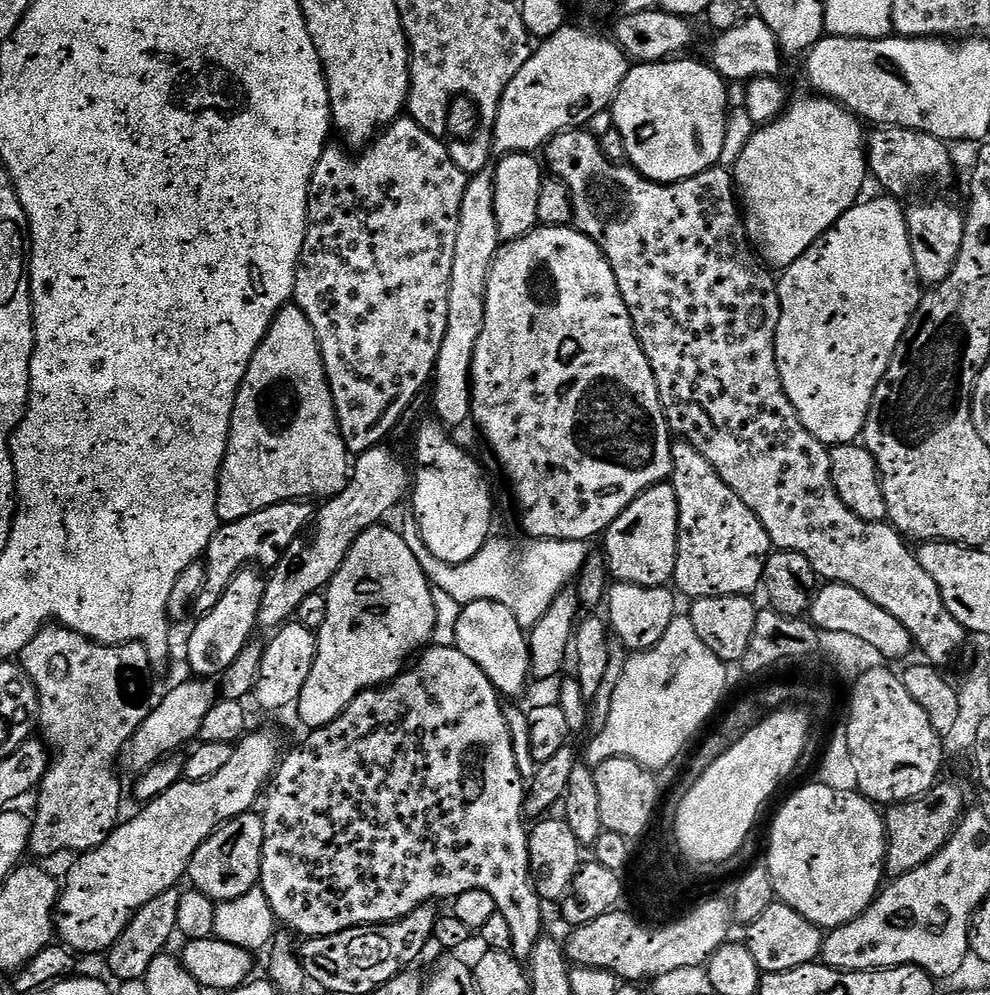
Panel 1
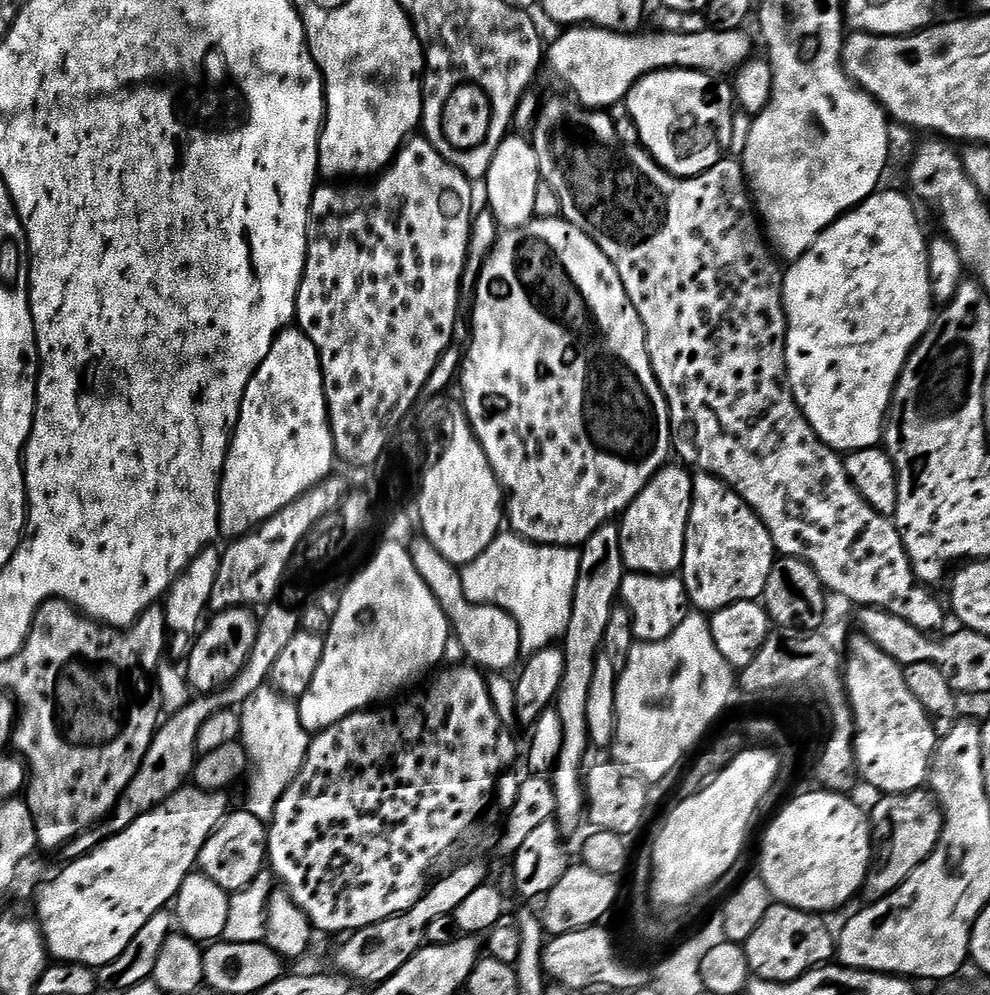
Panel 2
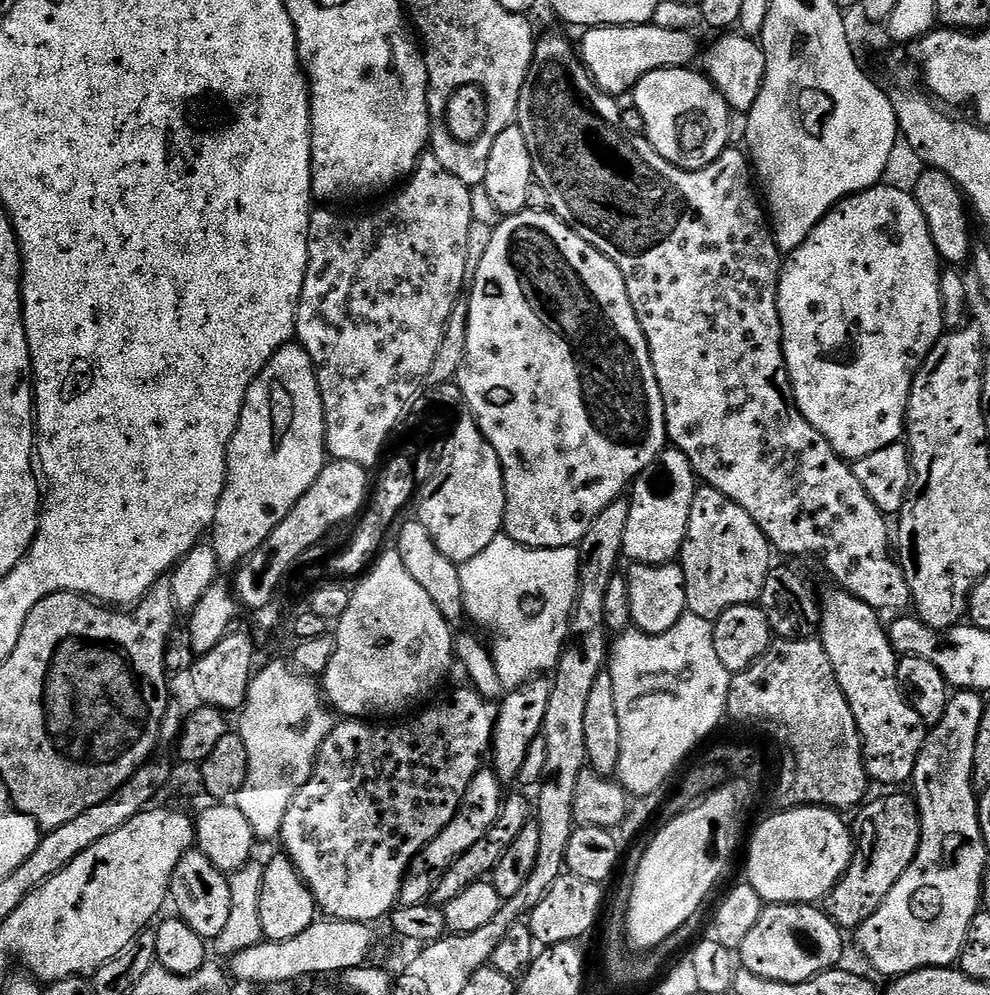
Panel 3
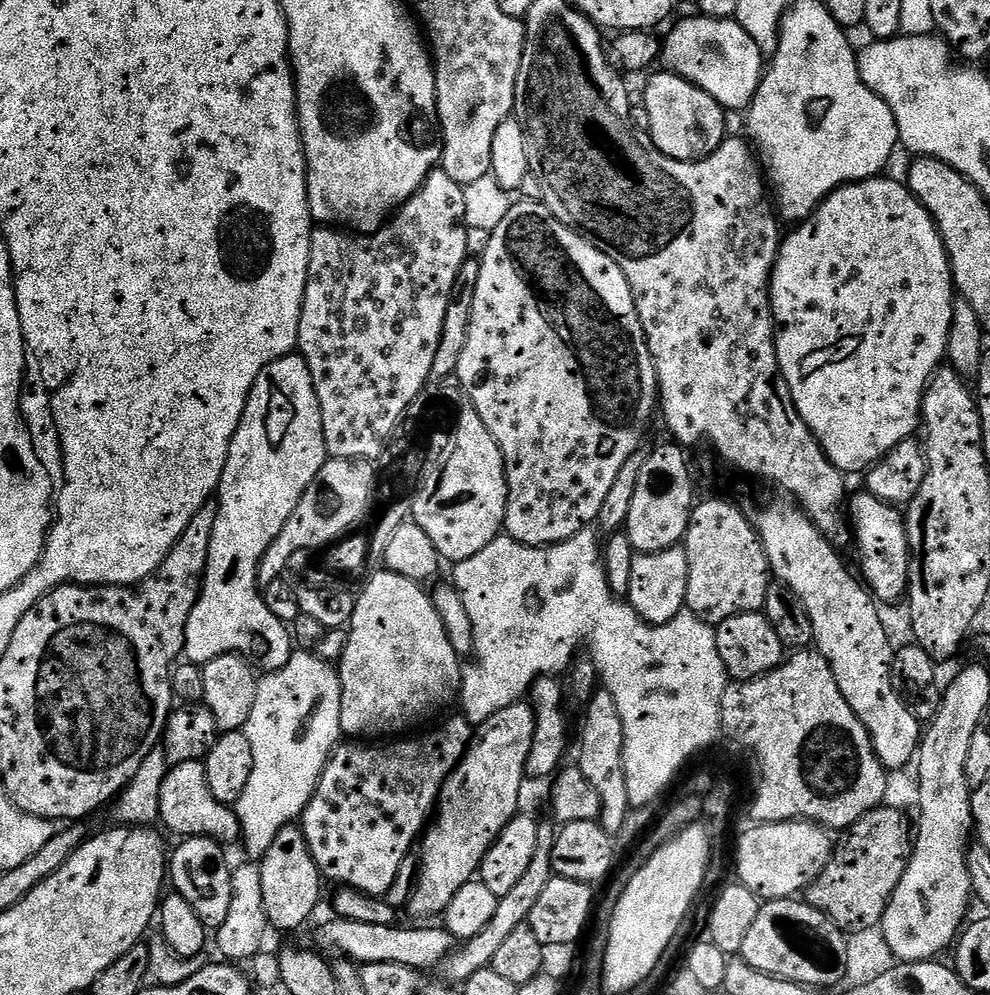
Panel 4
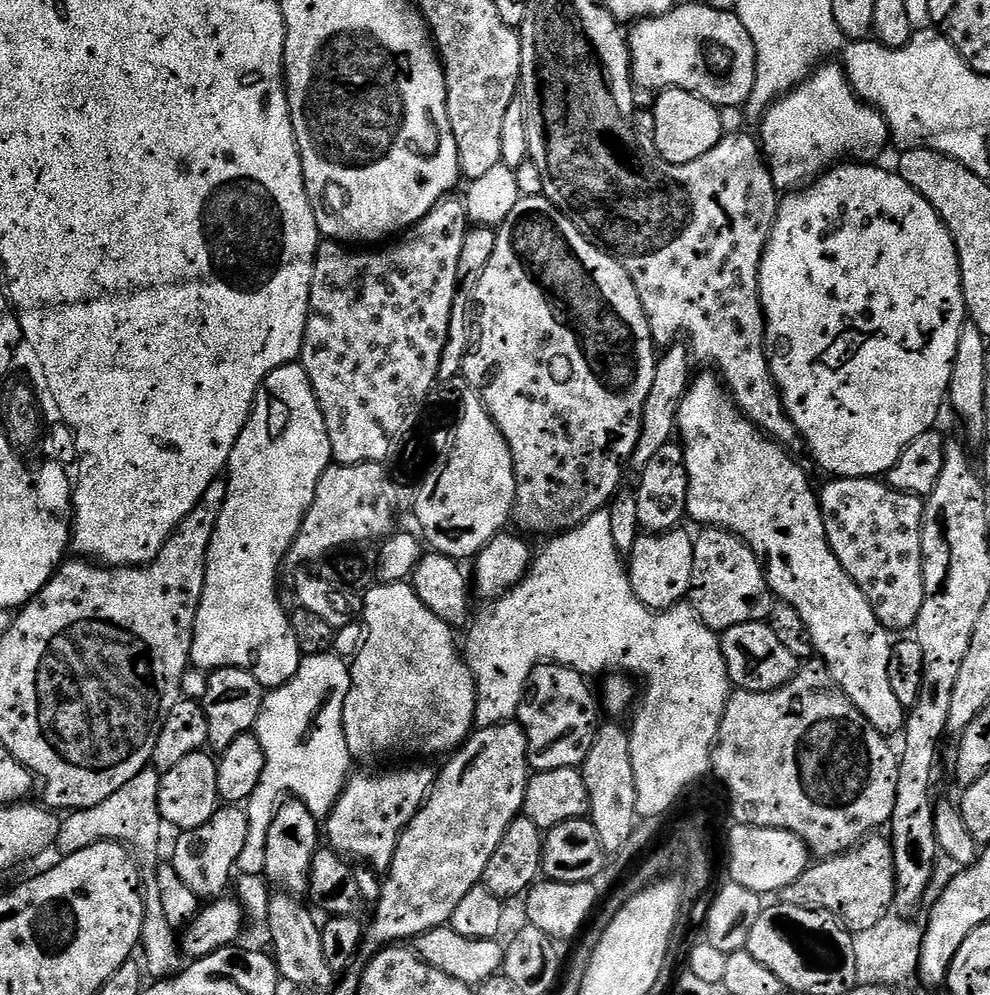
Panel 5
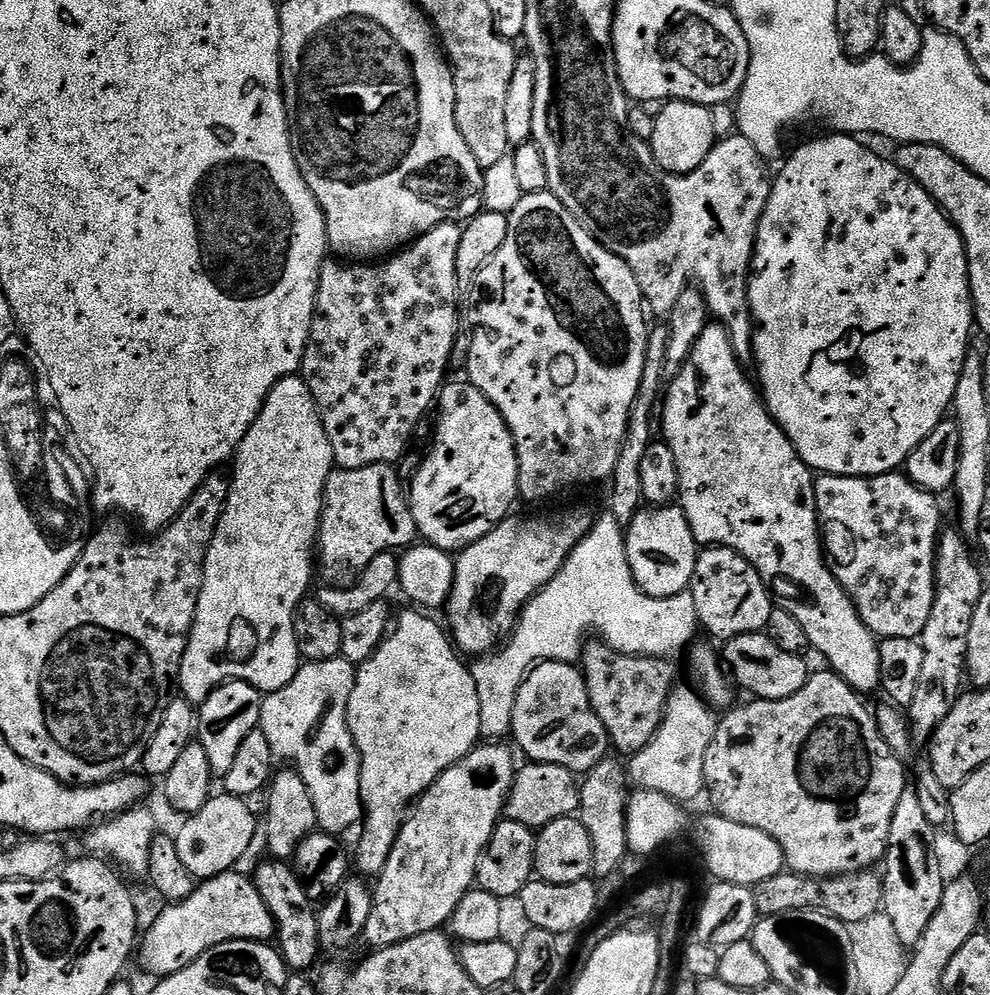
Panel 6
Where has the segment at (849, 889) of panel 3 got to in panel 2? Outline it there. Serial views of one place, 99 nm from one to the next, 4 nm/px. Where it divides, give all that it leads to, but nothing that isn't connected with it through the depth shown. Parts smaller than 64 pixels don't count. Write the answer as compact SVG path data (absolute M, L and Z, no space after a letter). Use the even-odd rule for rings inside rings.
M931 791L893 792L881 795L879 799L870 808L874 867L868 874L866 892L872 895L873 901L898 890L902 882L906 882L906 878L910 878L910 874L930 858L944 828L944 815Z

